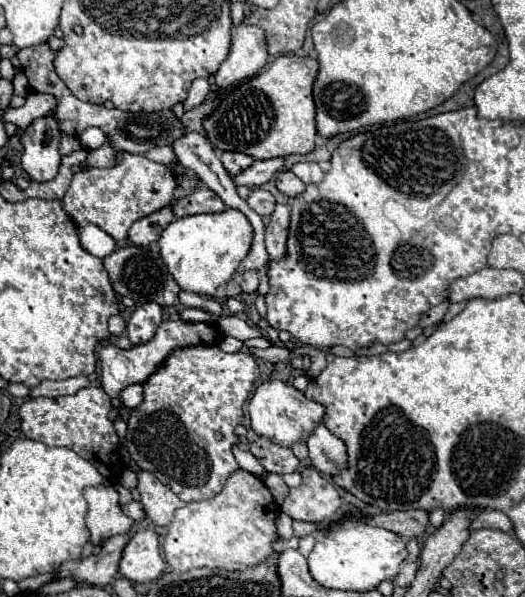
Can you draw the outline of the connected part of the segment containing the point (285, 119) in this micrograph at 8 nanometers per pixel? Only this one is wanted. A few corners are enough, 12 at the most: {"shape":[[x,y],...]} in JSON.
{"shape":[[282,54],[204,120],[220,150],[308,154],[318,60]]}

